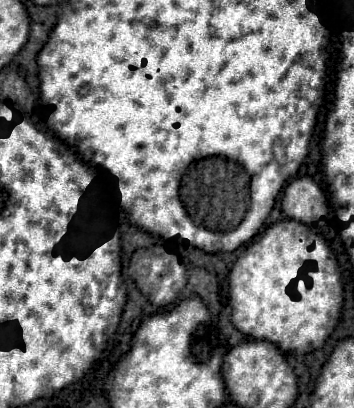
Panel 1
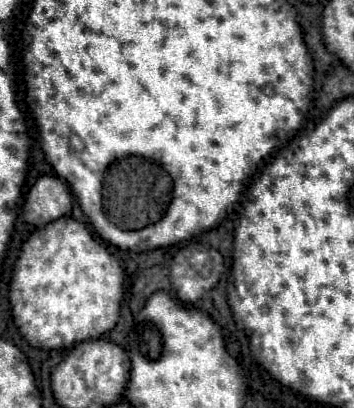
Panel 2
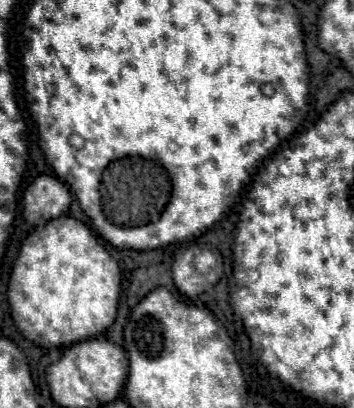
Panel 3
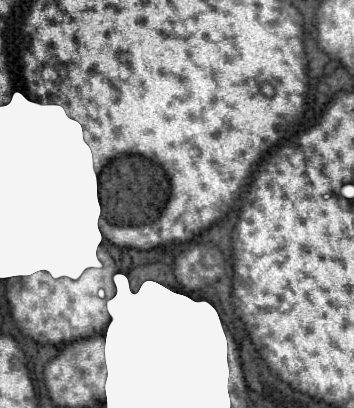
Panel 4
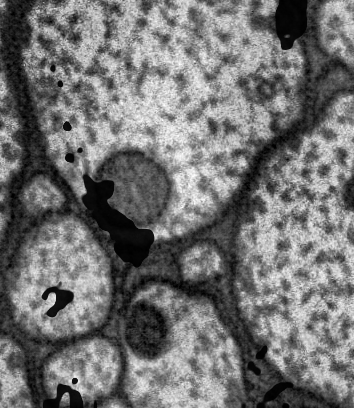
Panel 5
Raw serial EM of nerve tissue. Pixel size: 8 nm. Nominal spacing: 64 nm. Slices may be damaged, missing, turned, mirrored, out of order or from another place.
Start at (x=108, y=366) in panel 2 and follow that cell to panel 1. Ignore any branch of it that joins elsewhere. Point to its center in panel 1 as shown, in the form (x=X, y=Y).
(x=257, y=378)

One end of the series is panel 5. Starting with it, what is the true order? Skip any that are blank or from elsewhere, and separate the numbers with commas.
5, 4, 3, 2, 1

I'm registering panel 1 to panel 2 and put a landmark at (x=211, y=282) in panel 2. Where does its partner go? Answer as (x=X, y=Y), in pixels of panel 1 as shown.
(x=142, y=282)

